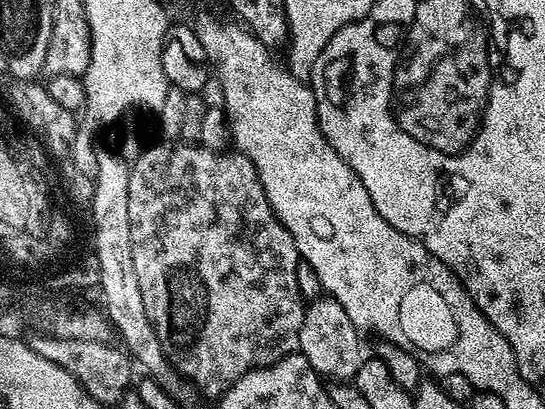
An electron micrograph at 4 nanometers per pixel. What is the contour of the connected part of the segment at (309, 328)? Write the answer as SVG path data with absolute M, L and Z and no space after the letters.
M321 294L315 300L307 301L300 331L299 355L307 358L312 369L325 381L348 382L355 377L362 359L360 339L360 329L350 322L350 314L342 310L333 296Z

